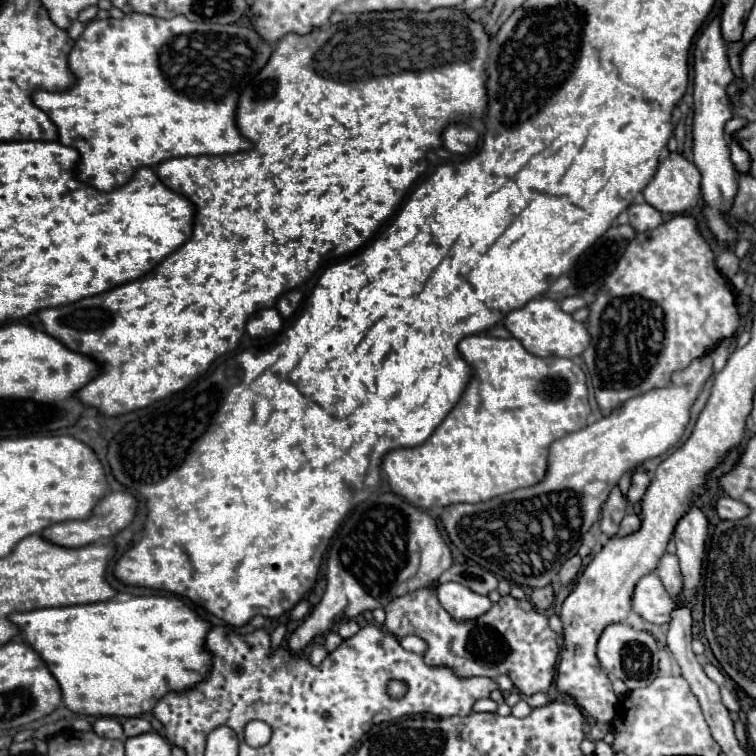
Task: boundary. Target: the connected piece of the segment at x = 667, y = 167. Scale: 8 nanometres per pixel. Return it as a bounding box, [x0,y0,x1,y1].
[644,152,700,214]

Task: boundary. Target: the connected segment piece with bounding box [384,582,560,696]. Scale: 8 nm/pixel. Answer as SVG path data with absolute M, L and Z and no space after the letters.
M436 582L426 588L408 592L392 600L386 608L386 630L398 638L416 634L428 642L424 660L430 666L448 666L460 678L488 676L496 678L508 674L514 686L524 694L532 696L536 692L548 692L560 654L558 636L550 630L548 618L538 612L528 600L516 600L512 596L502 596L484 616L470 622L456 622L436 598Z

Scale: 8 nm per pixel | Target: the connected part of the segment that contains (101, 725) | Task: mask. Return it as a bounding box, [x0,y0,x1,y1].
[92,718,126,740]

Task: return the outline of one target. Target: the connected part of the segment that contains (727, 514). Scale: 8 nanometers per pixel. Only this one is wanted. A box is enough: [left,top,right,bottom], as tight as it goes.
[716,496,750,520]

